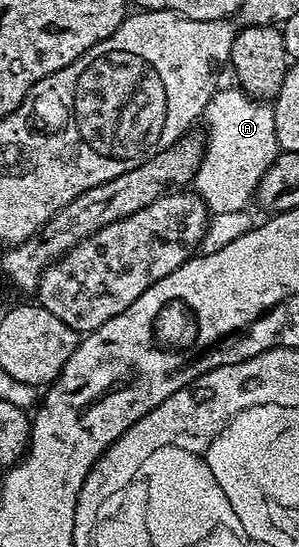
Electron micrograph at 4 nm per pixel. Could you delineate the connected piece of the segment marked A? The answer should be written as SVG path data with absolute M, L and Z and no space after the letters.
M228 88L215 91L204 113L204 124L208 126L206 133L205 156L201 160L200 170L197 171L192 184L195 193L201 197L207 209L214 215L234 214L240 211L257 193L260 178L270 168L272 162L280 154L278 139L275 132L274 109L271 105L258 101L247 95L241 89Z

